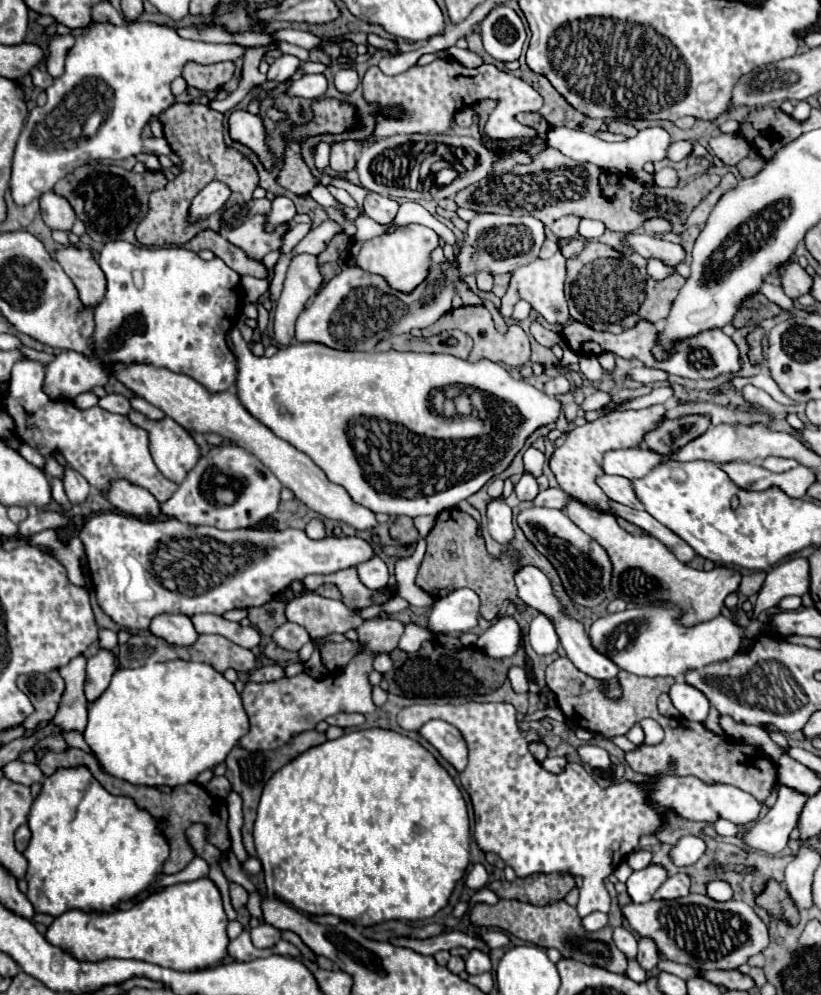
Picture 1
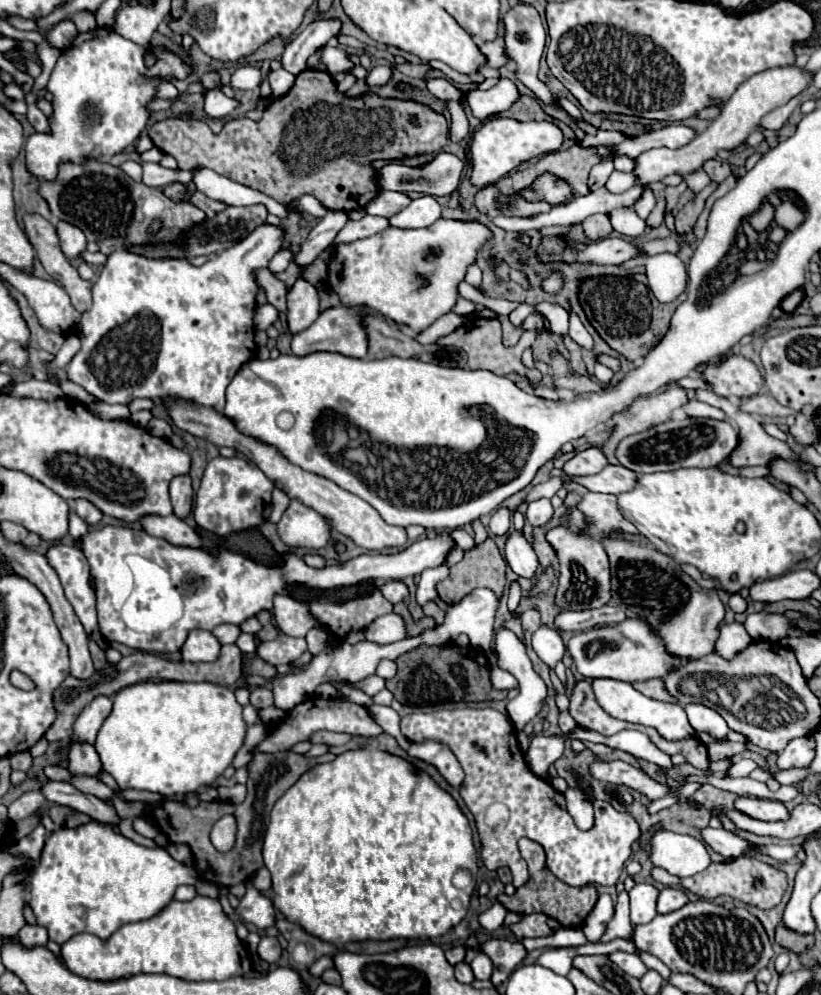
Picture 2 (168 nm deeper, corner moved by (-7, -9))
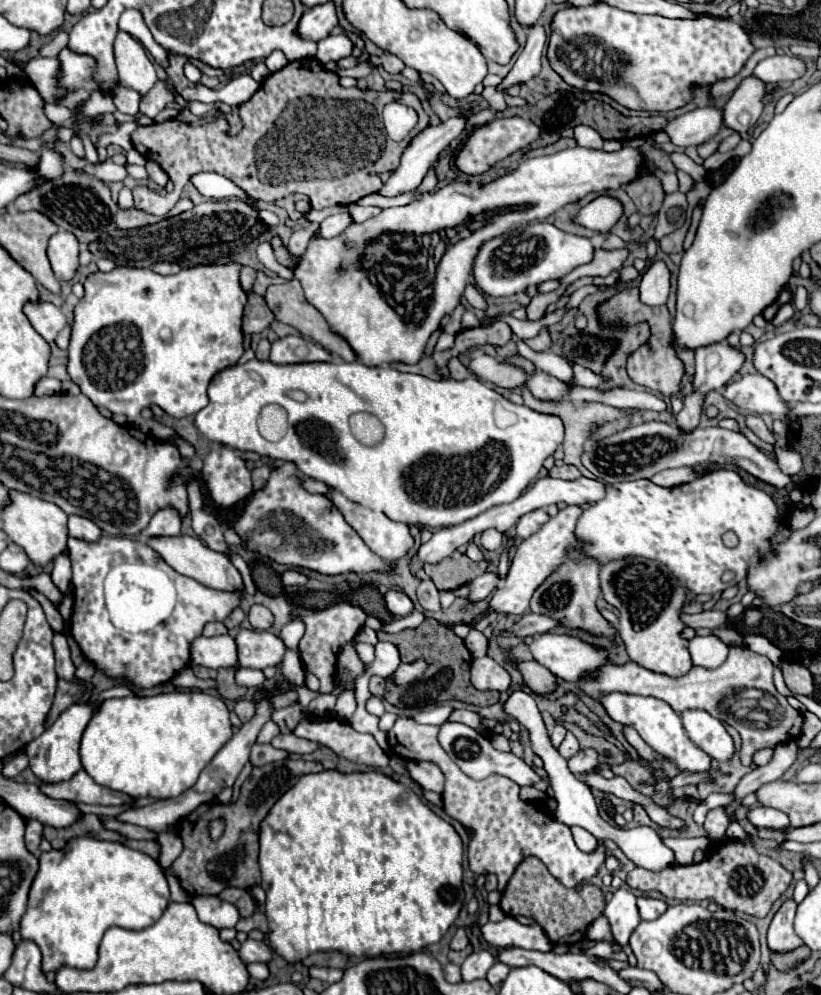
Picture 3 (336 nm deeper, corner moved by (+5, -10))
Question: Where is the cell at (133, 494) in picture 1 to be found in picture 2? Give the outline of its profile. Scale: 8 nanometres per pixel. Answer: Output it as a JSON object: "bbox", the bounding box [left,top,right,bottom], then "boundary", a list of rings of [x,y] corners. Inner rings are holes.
{"bbox":[139,515,203,547],"boundary":[[[175,515],[143,517],[143,521],[139,523],[147,533],[155,537],[163,537],[173,545],[179,545],[179,547],[201,547],[203,545],[203,539],[197,535],[197,531],[191,529],[183,519]]]}

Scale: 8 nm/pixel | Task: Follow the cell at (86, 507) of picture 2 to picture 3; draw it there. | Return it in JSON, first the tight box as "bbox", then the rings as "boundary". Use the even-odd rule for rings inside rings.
{"bbox":[69,516,103,542],"boundary":[[[69,516],[69,536],[85,540],[85,542],[97,542],[103,536],[103,532],[95,522],[91,522],[87,518]]]}

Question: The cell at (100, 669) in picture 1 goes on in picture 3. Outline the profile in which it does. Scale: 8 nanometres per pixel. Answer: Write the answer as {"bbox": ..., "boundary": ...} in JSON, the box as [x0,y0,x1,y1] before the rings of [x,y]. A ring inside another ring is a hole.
{"bbox":[25,686,136,784],"boundary":[[[114,686],[103,691],[92,704],[73,704],[69,706],[65,712],[59,714],[59,718],[45,728],[45,732],[35,738],[33,742],[27,744],[25,752],[29,758],[29,766],[33,770],[33,774],[43,780],[45,784],[57,784],[57,782],[65,782],[71,780],[79,770],[81,770],[81,760],[79,760],[79,742],[83,736],[83,730],[87,726],[87,722],[91,720],[91,710],[93,706],[101,704],[109,698],[121,698],[136,695],[132,690],[125,686]]]}

